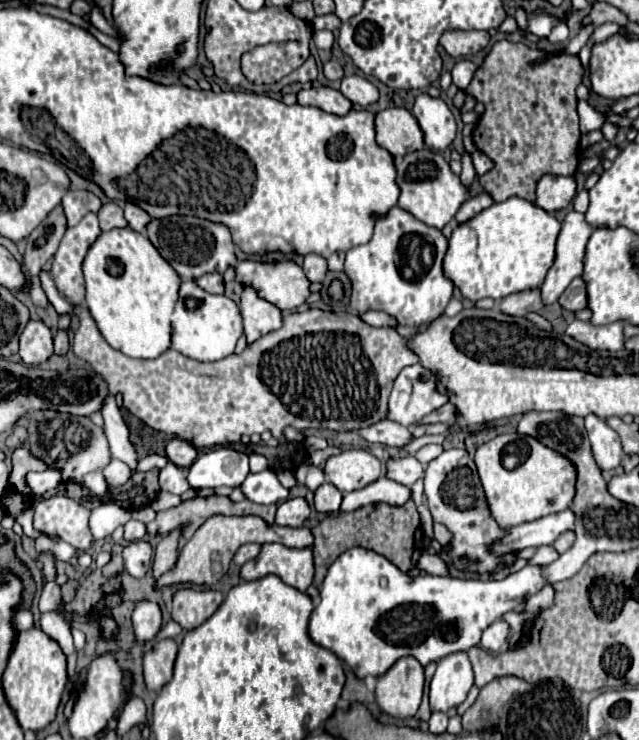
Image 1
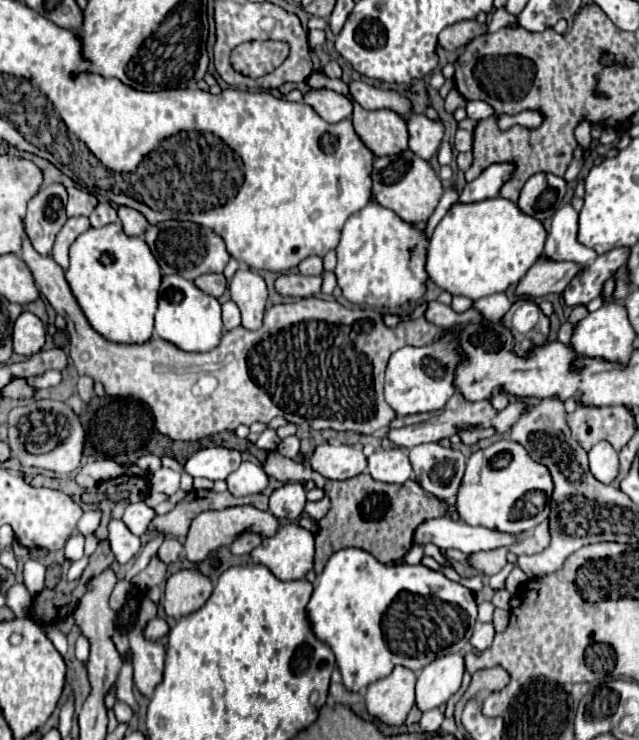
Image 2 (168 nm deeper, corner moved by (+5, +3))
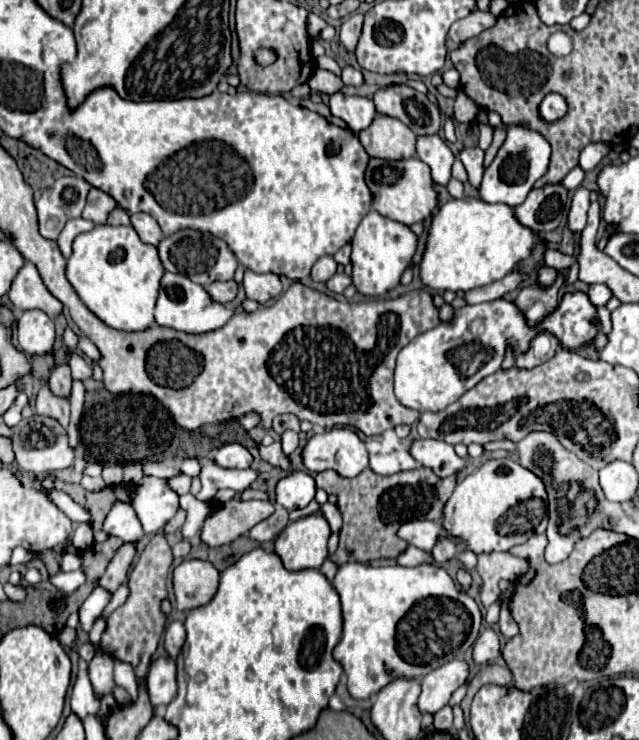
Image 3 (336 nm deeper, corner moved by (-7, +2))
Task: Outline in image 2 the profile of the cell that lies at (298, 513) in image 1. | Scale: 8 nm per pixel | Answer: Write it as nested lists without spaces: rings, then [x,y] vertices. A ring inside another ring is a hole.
[[[284,483],[270,495],[270,513],[278,519],[294,521],[306,505],[306,489],[302,483]]]

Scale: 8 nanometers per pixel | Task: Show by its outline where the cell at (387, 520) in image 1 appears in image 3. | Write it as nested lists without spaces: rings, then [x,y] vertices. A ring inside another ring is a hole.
[[[366,468],[356,478],[342,478],[332,470],[320,472],[316,474],[316,486],[322,486],[328,494],[338,496],[338,508],[344,524],[340,530],[338,550],[330,556],[330,560],[336,566],[342,566],[346,562],[374,562],[380,558],[400,556],[408,546],[402,538],[396,538],[396,530],[402,526],[402,522],[424,518],[440,520],[444,502],[448,502],[452,496],[456,482],[454,476],[442,480],[428,468],[400,472],[394,476],[380,476]]]

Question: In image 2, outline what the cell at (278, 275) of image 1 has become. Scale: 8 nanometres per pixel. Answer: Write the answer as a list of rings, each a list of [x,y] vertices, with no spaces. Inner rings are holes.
[[[282,275],[276,279],[276,289],[282,295],[292,297],[310,297],[320,295],[322,289],[322,277],[306,277],[306,275]]]

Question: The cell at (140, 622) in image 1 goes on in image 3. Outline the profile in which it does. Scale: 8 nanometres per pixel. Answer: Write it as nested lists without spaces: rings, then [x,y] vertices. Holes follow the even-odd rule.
[[[170,622],[166,626],[166,632],[164,632],[164,646],[166,646],[166,652],[168,652],[170,658],[178,656],[184,640],[186,640],[184,624],[182,622]]]

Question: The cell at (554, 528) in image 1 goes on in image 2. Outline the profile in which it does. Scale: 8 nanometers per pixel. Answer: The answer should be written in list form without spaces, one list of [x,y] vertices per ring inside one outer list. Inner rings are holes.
[[[450,517],[426,519],[414,531],[414,543],[418,545],[434,543],[442,551],[452,547],[464,553],[478,553],[502,545],[512,545],[514,541],[516,537],[510,533],[496,533],[492,529],[464,525],[462,521],[454,521]]]

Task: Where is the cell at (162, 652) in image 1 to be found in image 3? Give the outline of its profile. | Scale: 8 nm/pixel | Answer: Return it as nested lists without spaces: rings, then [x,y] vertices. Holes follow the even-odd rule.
[[[158,658],[146,678],[147,692],[154,706],[166,706],[176,696],[176,662],[172,658]]]

